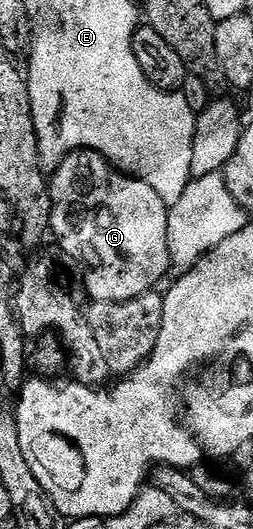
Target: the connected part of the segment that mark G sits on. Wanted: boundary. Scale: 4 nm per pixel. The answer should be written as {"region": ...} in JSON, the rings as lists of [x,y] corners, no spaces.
{"region":[[[72,151],[52,172],[49,196],[53,206],[49,222],[52,238],[57,238],[63,254],[70,255],[85,270],[85,291],[93,303],[123,303],[143,297],[165,274],[170,274],[169,208],[151,185],[124,175],[98,151]]]}

